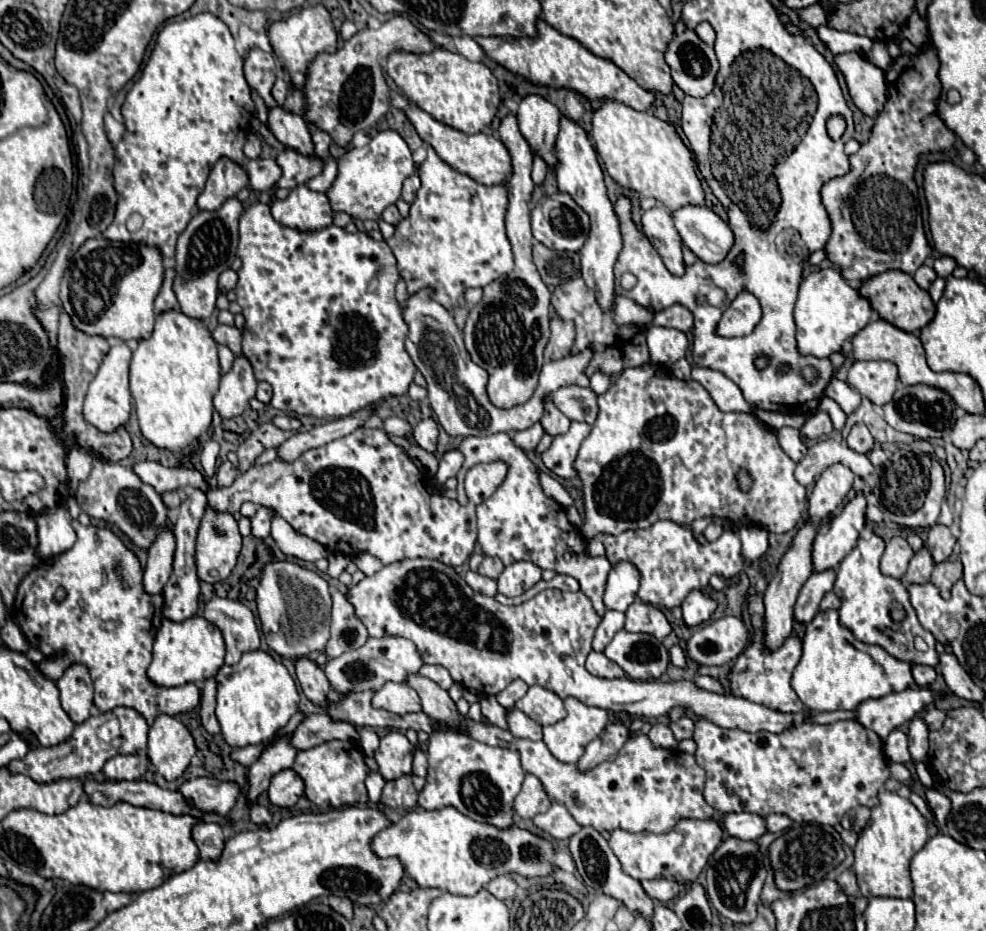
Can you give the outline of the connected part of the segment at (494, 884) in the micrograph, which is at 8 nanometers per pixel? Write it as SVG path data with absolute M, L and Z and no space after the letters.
M501 874L487 884L487 890L499 900L511 900L517 890L517 882L509 874Z

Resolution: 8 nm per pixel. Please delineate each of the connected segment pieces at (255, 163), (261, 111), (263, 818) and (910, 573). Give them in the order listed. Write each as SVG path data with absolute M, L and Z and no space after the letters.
M273 158L247 160L245 170L249 172L249 184L253 190L271 190L281 178L281 168Z
M251 91L251 95L253 101L255 102L255 108L257 108L257 112L255 112L256 117L261 121L262 124L267 124L268 121L268 109L263 101L263 99L254 91Z
M253 804L251 806L251 822L253 824L271 824L271 814L265 806L261 804Z
M923 546L923 548L921 548L919 552L915 552L915 556L911 558L909 570L907 570L903 582L907 582L907 584L911 584L911 582L915 582L915 584L927 582L927 580L931 578L933 566L935 566L935 562L933 562L929 550Z

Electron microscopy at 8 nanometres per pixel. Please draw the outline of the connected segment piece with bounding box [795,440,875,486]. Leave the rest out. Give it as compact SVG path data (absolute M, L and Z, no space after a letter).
M823 440L817 442L815 446L809 448L807 456L797 464L795 468L795 478L807 486L811 484L825 468L829 468L831 464L845 464L849 466L857 476L867 478L875 472L875 468L871 466L871 462L867 460L865 454L857 454L855 450L851 450L847 444L843 442L835 442L835 440Z

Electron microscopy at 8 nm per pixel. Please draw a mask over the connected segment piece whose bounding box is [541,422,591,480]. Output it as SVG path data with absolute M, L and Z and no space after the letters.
M571 422L569 432L555 436L553 444L541 454L543 464L565 480L575 480L579 474L575 470L575 458L581 442L589 436L591 426L587 422Z

